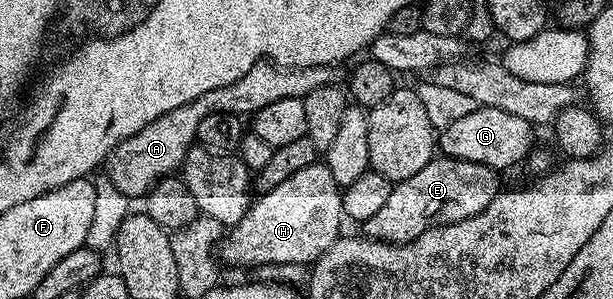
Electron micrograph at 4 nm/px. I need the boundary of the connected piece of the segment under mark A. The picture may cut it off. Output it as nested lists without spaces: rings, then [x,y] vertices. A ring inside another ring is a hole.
[[[260,63],[254,65],[237,83],[229,83],[229,87],[217,87],[217,91],[205,91],[205,95],[197,95],[193,103],[185,103],[185,107],[177,107],[141,127],[137,135],[129,135],[105,162],[105,174],[113,181],[113,186],[127,198],[142,198],[152,185],[161,177],[170,177],[182,166],[185,155],[191,146],[196,144],[197,127],[201,127],[201,119],[210,113],[234,113],[236,115],[253,115],[261,111],[261,107],[269,107],[269,103],[277,103],[277,99],[293,99],[304,97],[322,85],[334,85],[340,79],[338,68],[330,65],[321,67],[301,67],[285,69],[281,65]]]

